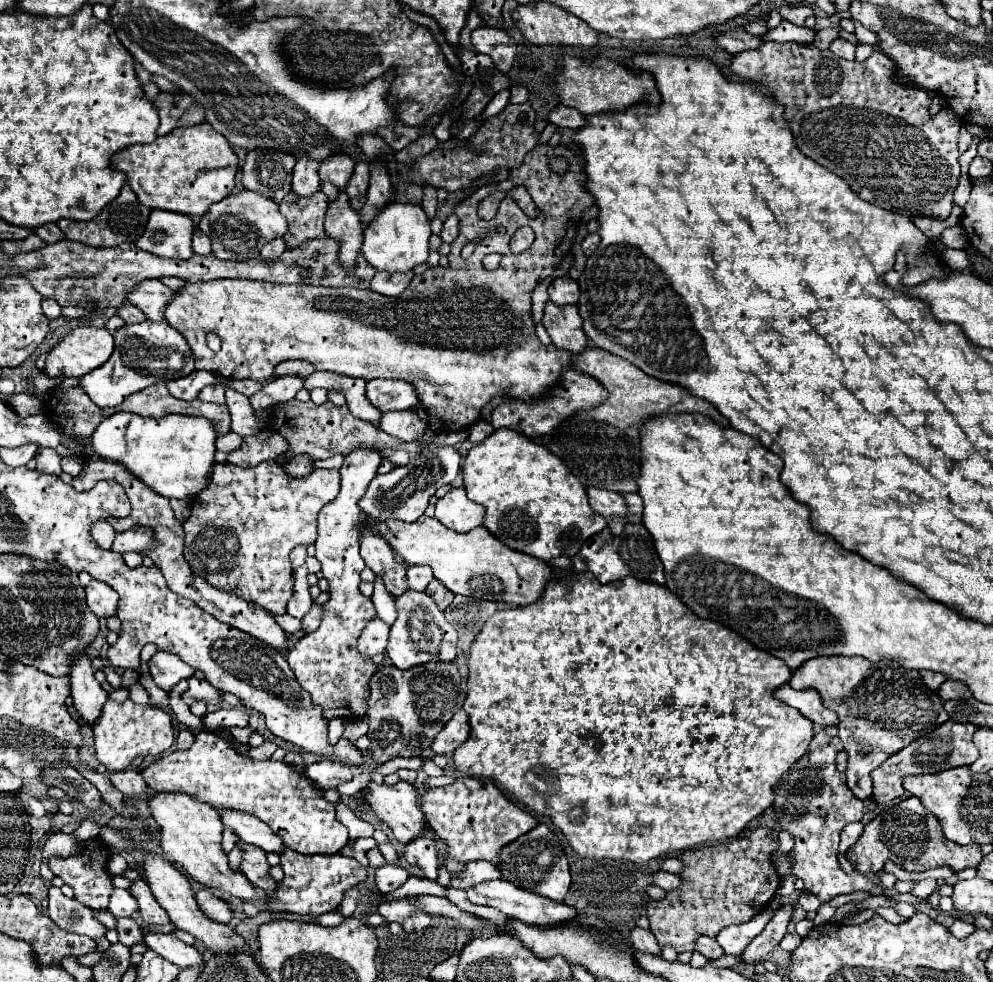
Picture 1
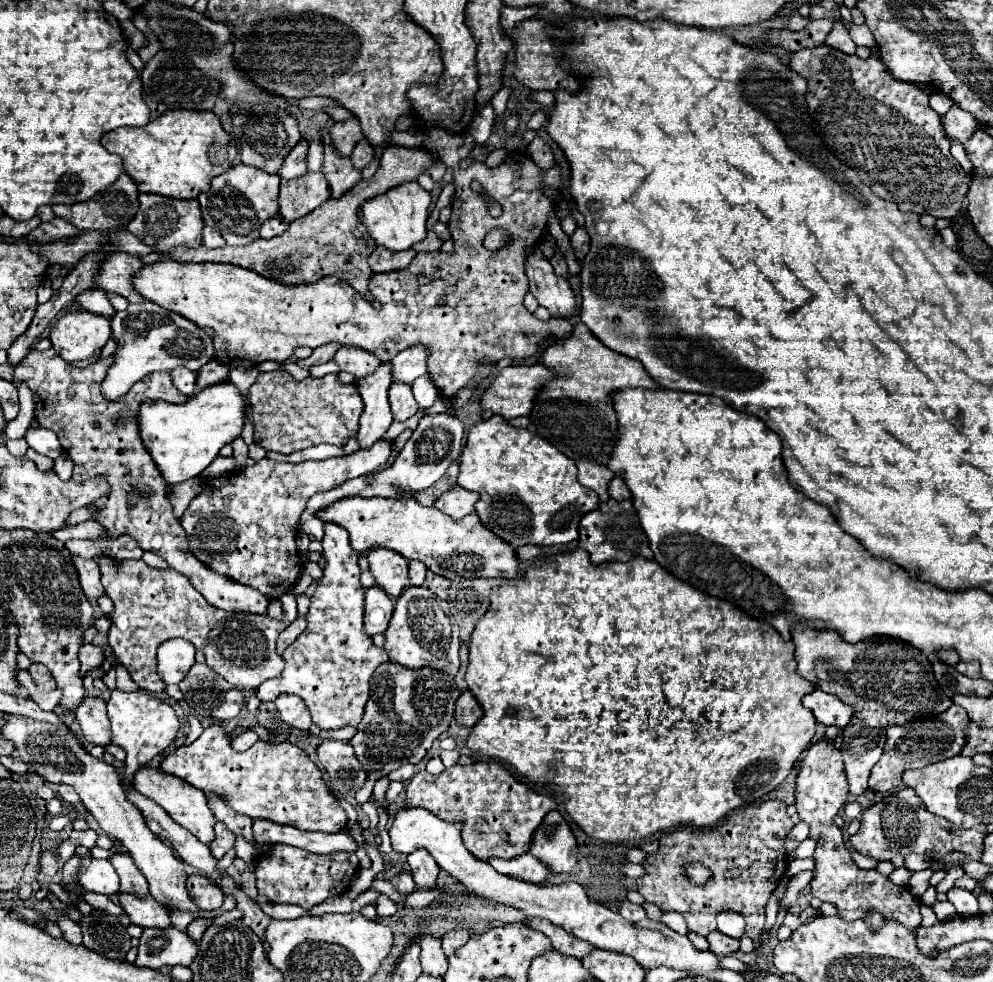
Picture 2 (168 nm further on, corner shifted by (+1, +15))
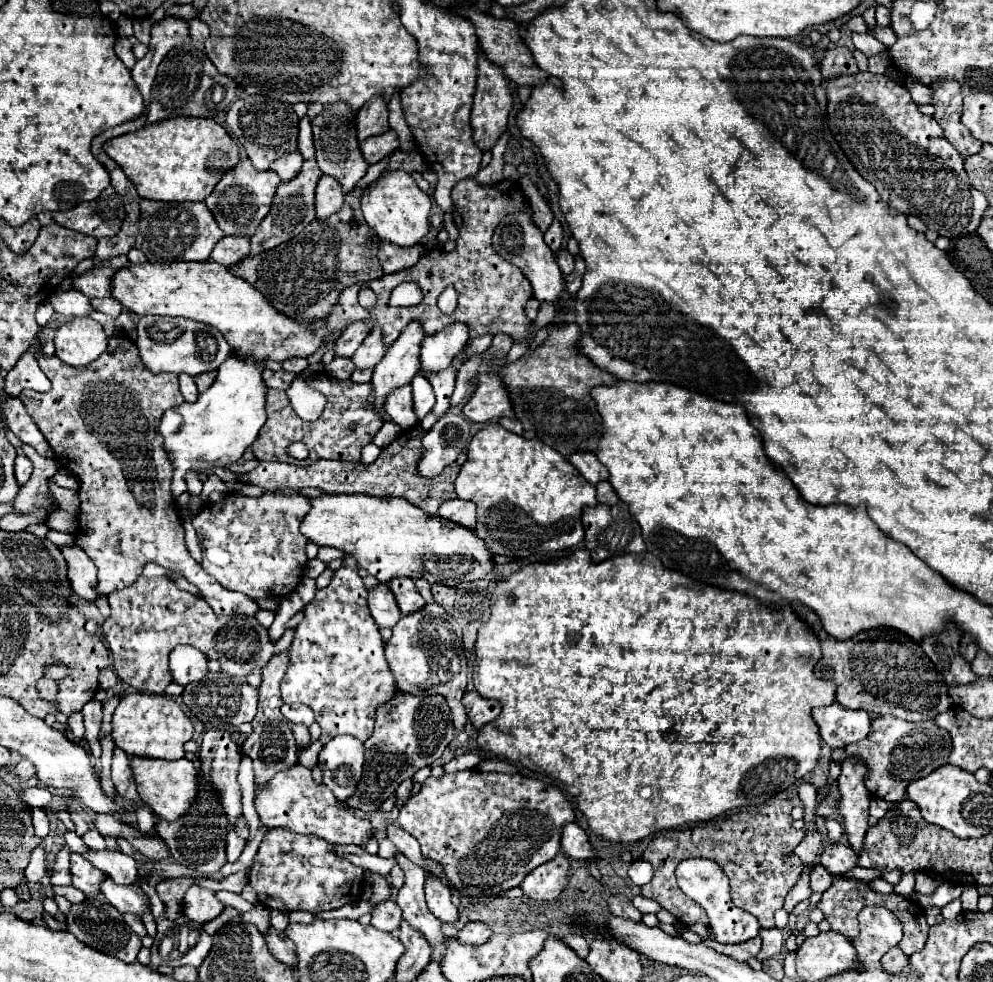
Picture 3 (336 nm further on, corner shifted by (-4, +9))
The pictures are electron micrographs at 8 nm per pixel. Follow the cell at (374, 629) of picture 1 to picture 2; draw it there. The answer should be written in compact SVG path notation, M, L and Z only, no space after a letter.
M379 588L365 590L365 630L369 636L385 632L393 614L393 600Z

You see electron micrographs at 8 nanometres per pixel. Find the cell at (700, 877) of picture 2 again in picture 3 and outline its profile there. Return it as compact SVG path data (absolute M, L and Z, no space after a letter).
M688 858L682 864L678 864L676 878L678 878L678 886L682 888L682 892L706 910L706 914L710 918L710 926L712 926L718 942L740 944L740 942L746 942L746 940L752 940L758 936L758 930L760 930L758 920L752 914L748 914L732 904L730 892L728 892L728 877L716 862L706 860L706 858Z

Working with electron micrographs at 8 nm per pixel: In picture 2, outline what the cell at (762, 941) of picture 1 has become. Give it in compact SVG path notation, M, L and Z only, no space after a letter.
M813 870L799 872L799 874L791 876L791 880L789 880L789 888L787 888L787 894L785 894L785 898L781 900L781 904L795 904L795 898L801 894L801 890L803 890L805 886L809 886L811 880L813 880Z

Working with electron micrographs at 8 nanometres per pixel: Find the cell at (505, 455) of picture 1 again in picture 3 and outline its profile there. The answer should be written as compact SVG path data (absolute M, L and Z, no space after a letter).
M486 424L478 430L468 444L468 458L462 466L456 482L456 494L462 500L474 500L478 504L476 534L486 542L492 554L506 554L512 558L526 558L540 552L566 550L584 540L582 512L588 506L598 506L596 488L590 486L582 474L556 450L538 440L526 440L512 434L500 424Z

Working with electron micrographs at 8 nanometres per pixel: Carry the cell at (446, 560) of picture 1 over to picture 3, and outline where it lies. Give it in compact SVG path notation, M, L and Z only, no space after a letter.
M334 494L334 496L320 496L312 498L312 508L302 520L302 534L320 544L320 546L334 546L342 552L354 554L360 568L366 568L376 580L388 582L394 576L408 576L408 578L426 578L430 584L446 584L458 586L464 582L474 582L494 574L494 556L484 546L482 538L474 530L468 530L456 522L450 522L440 516L430 516L424 510L416 508L404 498L376 498L376 496L360 496L360 494Z

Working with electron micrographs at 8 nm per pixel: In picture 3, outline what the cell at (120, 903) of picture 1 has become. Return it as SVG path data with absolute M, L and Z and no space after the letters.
M70 854L70 872L72 872L72 884L82 890L84 894L100 894L100 884L108 878L102 870L98 870L92 862L88 862L80 854Z

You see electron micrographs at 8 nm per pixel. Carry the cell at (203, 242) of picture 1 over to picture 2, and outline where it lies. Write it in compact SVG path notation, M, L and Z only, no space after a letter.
M205 226L203 228L203 244L207 248L223 248L225 246L225 240L217 234L217 230L213 230L211 226Z

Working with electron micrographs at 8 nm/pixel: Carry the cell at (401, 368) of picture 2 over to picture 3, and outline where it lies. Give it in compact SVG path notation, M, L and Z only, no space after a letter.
M452 322L450 326L446 326L446 330L426 336L422 342L422 352L420 352L422 370L424 372L446 370L452 358L464 348L466 340L468 340L466 326L462 326L460 322Z

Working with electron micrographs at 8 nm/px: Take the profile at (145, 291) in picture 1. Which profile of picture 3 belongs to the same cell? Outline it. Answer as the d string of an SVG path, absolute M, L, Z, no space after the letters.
M116 256L112 260L106 260L102 264L98 264L96 268L84 272L82 276L74 278L72 284L76 290L80 290L82 294L86 294L88 298L106 298L112 296L112 286L110 286L110 278L114 278L114 272L124 268L128 264L126 256Z

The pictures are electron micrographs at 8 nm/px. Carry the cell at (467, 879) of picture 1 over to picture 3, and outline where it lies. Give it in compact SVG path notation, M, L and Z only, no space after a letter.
M556 854L550 862L526 874L520 888L534 900L554 900L568 884L568 868L570 860L564 854Z

